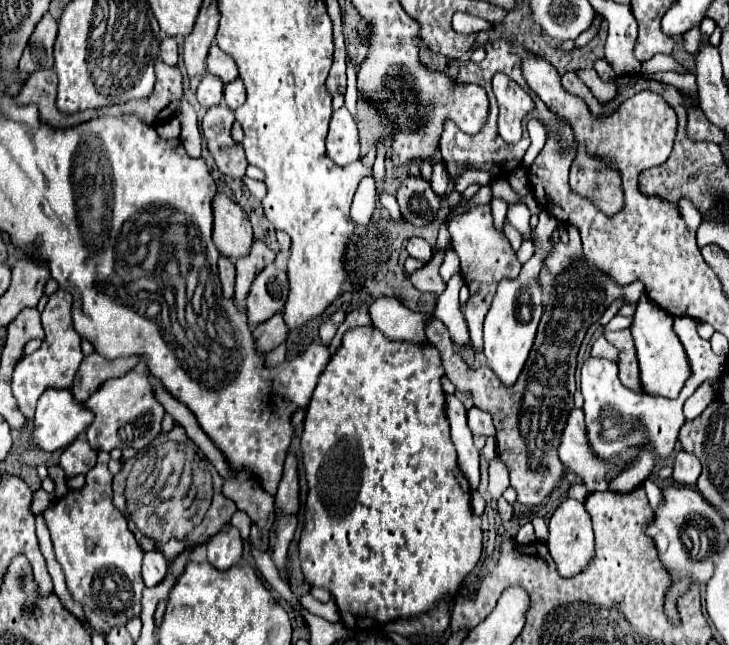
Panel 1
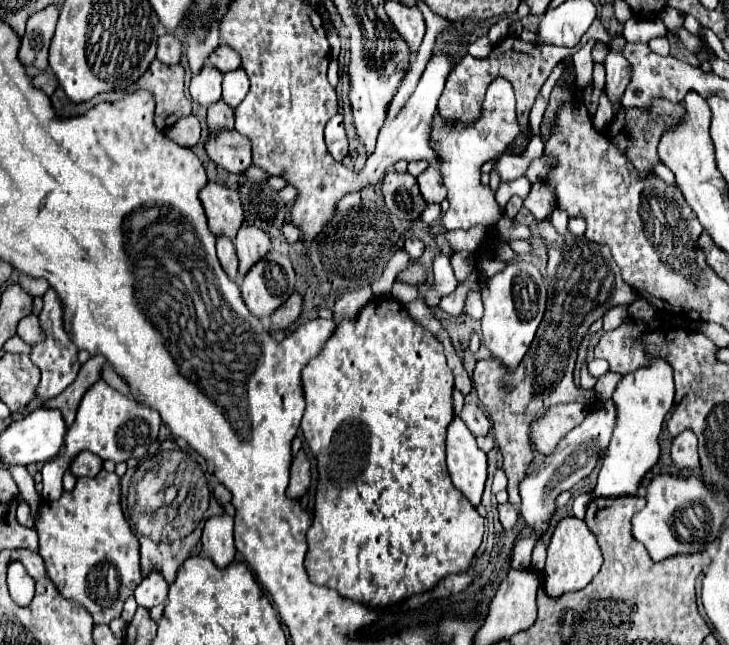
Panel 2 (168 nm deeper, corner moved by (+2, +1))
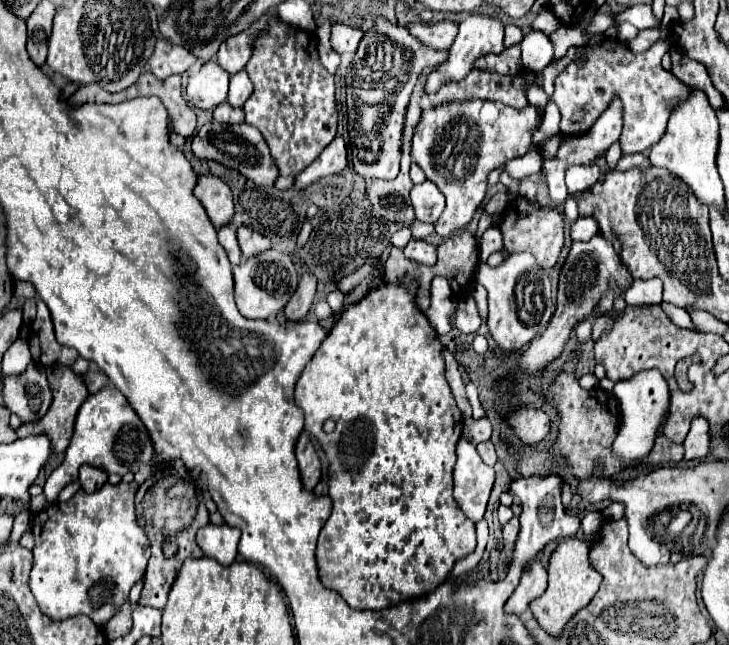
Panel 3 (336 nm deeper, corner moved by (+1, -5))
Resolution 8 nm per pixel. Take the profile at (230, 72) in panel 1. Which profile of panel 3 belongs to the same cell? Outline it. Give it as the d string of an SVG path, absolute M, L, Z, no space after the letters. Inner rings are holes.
M262 16L256 24L252 24L248 30L244 30L242 34L236 34L234 38L228 38L220 44L218 50L218 64L228 72L228 74L236 74L240 72L248 58L250 58L250 40L254 38L254 32L260 30L260 26L266 24L266 16Z

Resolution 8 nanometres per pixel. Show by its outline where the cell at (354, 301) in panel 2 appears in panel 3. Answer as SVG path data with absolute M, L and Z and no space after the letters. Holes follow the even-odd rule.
M340 290L330 292L330 294L328 294L328 298L326 298L326 302L330 304L330 308L332 308L332 312L334 312L334 316L336 316L336 318L338 318L338 316L342 314L342 310L344 310L344 300L346 300L346 294L344 294L344 292L340 292Z

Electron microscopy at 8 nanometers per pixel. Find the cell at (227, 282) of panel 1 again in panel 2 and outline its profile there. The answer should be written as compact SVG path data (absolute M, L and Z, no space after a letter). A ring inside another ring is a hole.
M217 236L217 258L227 272L231 280L237 280L237 254L235 254L235 244L227 236Z

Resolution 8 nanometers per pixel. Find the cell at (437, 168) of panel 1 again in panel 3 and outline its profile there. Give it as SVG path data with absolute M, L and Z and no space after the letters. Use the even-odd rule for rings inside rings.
M430 180L416 184L410 192L410 200L416 212L416 220L420 222L436 222L444 210L444 198L438 188Z

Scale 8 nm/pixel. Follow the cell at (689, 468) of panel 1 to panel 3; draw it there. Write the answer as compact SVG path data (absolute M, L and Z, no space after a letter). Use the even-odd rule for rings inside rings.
M694 418L692 428L684 440L684 460L696 460L708 456L708 422Z

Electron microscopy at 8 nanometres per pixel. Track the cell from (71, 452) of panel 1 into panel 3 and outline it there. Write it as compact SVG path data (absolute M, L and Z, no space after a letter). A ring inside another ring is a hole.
M82 466L80 468L80 486L86 492L98 490L106 480L108 480L108 474L104 470L98 470L94 466Z

